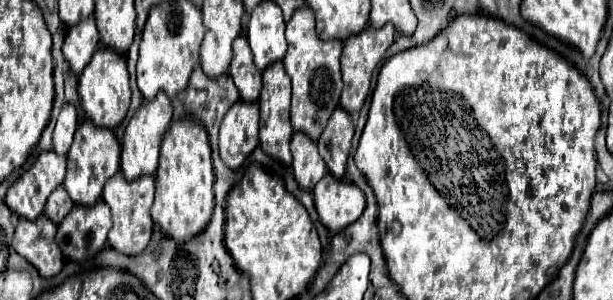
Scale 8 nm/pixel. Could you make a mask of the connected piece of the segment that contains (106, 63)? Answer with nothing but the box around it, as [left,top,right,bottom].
[79,48,131,128]

